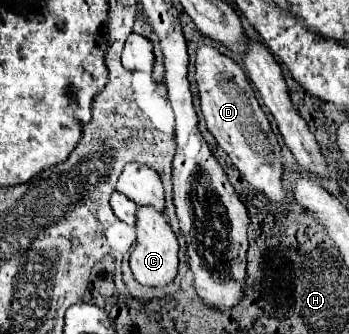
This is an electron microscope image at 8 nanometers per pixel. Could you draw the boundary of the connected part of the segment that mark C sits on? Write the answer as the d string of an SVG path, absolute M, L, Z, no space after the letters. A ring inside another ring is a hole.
M139 206L135 230L137 230L137 244L129 258L135 280L143 286L157 286L157 288L167 286L177 274L177 252L179 252L179 242L167 222L167 216L151 206Z

